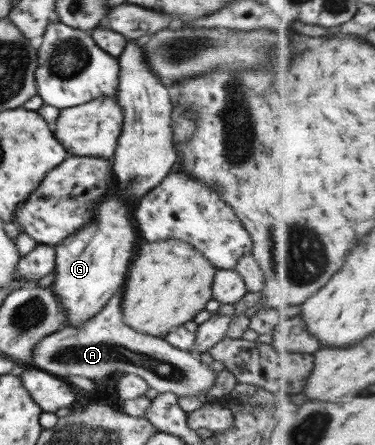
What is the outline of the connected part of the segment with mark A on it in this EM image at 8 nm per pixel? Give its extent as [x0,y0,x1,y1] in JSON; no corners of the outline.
[31,285,217,405]

